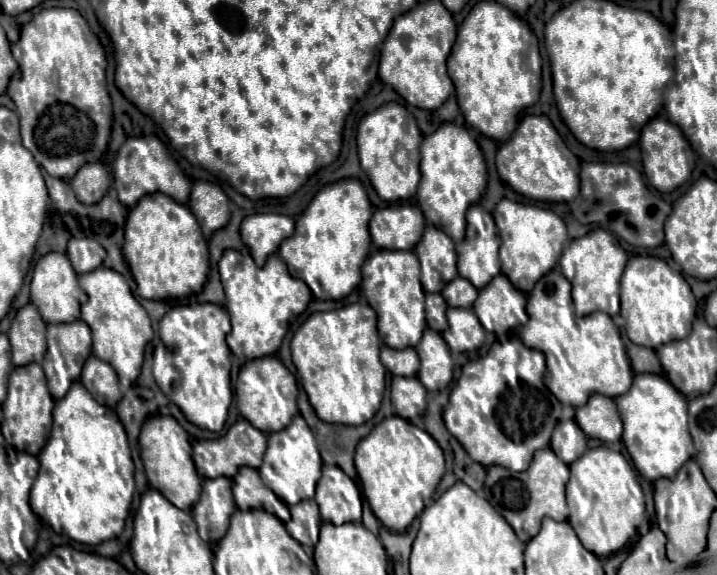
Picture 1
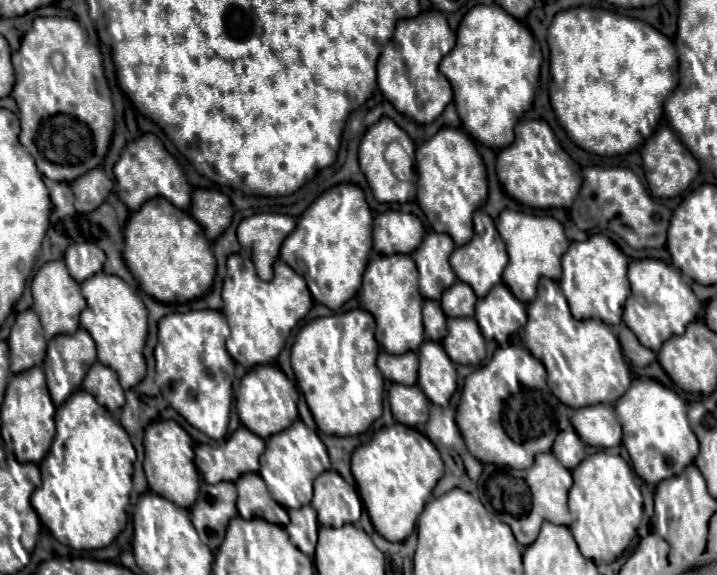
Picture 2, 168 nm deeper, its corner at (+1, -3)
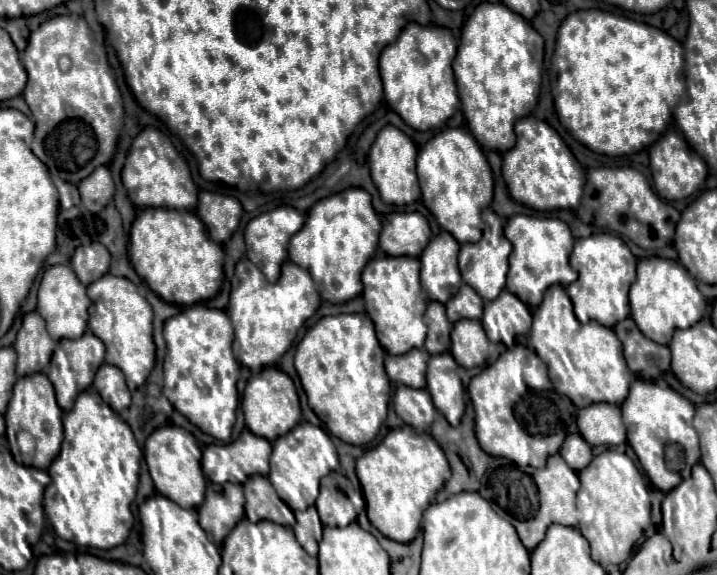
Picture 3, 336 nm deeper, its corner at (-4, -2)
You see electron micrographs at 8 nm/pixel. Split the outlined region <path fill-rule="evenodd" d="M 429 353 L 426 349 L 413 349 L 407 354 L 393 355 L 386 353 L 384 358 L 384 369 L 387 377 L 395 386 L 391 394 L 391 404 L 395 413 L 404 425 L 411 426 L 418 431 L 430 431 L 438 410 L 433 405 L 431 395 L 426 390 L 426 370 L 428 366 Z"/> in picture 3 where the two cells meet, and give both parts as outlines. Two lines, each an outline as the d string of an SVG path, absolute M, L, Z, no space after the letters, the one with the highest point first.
M413 349L407 354L393 355L386 353L384 369L394 385L410 388L426 388L426 370L429 353L426 349Z
M395 385L391 394L391 404L404 425L418 431L429 432L438 415L438 410L433 405L426 388L415 389L405 385Z

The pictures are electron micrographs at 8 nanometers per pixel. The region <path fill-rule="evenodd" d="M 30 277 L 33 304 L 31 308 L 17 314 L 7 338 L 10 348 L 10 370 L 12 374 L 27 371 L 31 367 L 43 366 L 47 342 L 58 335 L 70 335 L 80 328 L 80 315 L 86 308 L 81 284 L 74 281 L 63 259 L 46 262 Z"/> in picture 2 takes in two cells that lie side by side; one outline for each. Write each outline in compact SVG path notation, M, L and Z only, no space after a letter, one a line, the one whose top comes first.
M63 259L46 262L38 272L30 277L31 293L33 295L32 311L38 315L39 322L42 325L44 339L47 342L58 335L70 335L80 328L80 315L86 308L81 292L81 284L74 281L68 272L66 262Z
M32 308L17 314L7 342L12 374L43 366L47 353L42 325Z

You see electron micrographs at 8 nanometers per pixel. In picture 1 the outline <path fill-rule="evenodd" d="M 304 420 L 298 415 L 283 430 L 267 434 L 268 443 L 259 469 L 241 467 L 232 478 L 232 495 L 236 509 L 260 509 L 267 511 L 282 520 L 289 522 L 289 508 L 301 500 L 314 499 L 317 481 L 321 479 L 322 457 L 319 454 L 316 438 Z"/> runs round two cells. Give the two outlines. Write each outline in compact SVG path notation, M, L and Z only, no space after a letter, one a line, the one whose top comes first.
M298 415L283 430L267 434L268 443L263 455L262 466L258 469L261 481L285 504L294 505L301 500L314 499L317 481L321 479L322 457L316 438L304 420Z
M245 466L238 469L237 475L232 478L232 495L238 510L260 509L277 516L284 523L289 522L289 518L291 518L289 508L287 508L288 504L285 504L281 498L278 498L270 488L263 484L256 468Z

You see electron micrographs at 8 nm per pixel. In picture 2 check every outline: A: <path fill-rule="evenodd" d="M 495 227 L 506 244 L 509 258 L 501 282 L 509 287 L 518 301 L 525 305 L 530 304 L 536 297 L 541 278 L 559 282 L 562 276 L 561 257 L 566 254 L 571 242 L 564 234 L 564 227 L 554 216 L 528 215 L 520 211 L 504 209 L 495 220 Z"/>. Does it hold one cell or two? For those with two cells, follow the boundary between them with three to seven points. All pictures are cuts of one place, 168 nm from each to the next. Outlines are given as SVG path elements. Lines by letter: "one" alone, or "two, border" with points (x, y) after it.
A: one

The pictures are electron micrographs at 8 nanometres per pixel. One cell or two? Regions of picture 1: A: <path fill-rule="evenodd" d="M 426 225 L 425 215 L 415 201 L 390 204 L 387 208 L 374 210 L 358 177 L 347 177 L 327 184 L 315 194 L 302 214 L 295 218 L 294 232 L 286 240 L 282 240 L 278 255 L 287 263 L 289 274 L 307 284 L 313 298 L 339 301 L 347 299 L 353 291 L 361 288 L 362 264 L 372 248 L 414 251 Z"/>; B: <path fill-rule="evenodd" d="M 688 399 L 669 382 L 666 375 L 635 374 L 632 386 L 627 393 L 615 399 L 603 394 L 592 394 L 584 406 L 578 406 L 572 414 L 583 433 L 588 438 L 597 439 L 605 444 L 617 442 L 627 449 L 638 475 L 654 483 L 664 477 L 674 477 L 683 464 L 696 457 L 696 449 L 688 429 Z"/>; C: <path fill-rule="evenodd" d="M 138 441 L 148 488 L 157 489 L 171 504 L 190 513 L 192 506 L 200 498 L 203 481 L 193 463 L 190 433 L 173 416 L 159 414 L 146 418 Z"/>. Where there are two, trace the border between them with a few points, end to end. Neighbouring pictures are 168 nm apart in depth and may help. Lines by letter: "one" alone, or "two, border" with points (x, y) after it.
A: two, border (373, 209), (368, 222), (368, 230), (373, 247)
B: two, border (614, 399), (613, 401), (622, 424), (620, 443)
C: one

